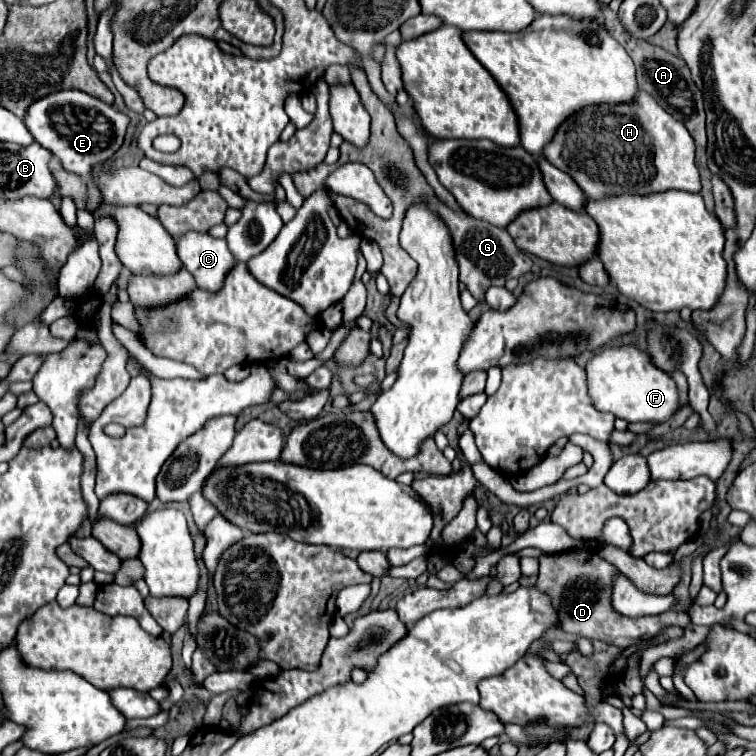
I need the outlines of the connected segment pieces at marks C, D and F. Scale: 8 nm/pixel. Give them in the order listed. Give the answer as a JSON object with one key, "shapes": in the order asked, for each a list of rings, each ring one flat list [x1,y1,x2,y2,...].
{"shapes":[[[188,231,180,235,176,239,176,253,196,279,196,285,208,291,220,289,226,273,236,263,226,241,214,239,208,233]],[[584,551,580,555,574,553,560,553,560,555,542,555,540,557,540,575,538,575,538,589,552,593,552,603,560,609,560,629,566,633,578,633,586,639,598,639,620,649,638,645,640,641,652,639,660,629,668,625,687,627,691,623,687,612,672,613,666,611,662,615,648,615,638,619,616,617,612,609,608,609,608,585,612,581,612,573,616,567,608,561,600,559,596,551]],[[600,351,588,365,588,391,600,411,608,411,628,423,666,423,684,403,672,377,656,369,644,351]]]}

